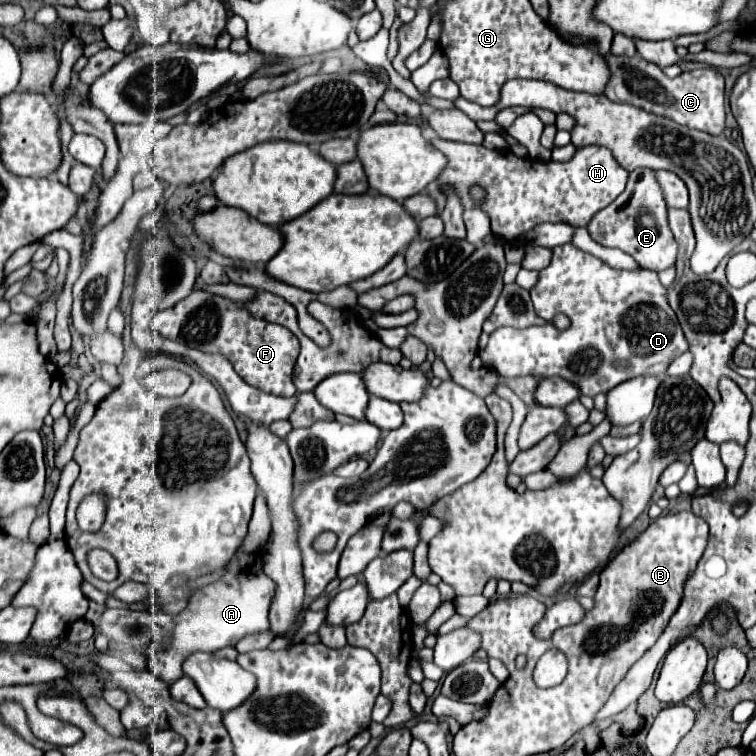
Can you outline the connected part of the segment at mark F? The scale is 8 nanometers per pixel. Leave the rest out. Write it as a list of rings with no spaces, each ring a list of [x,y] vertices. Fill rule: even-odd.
[[[193,291],[175,307],[159,311],[153,317],[151,327],[171,341],[179,341],[203,353],[219,353],[227,357],[243,381],[257,389],[279,397],[293,397],[297,393],[291,381],[293,365],[299,355],[297,337],[281,325],[251,315],[245,305],[209,291]]]

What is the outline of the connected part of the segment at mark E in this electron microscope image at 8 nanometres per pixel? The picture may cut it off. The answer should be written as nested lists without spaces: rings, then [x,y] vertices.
[[[651,169],[631,171],[625,191],[607,209],[599,211],[587,229],[597,243],[625,251],[647,271],[659,273],[677,261],[677,243],[667,225],[667,205]]]

